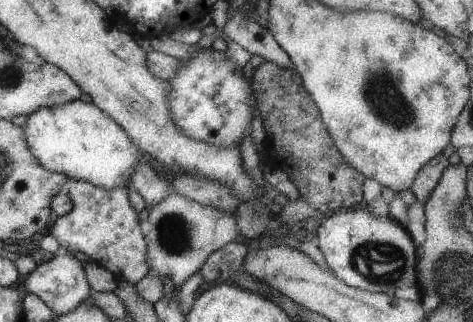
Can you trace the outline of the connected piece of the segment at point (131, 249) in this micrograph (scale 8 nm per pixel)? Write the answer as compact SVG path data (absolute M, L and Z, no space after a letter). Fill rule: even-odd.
M69 178L65 186L72 202L72 211L53 218L49 227L61 247L67 252L82 252L92 261L106 268L119 283L136 285L150 272L145 260L145 228L132 208L130 188L119 185L106 189L81 179Z

